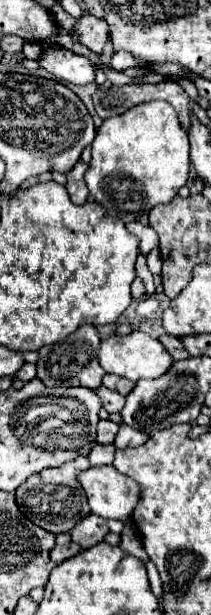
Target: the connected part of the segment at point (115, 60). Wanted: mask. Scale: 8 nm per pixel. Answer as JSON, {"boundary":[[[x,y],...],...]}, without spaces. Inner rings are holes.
{"boundary":[[[125,50],[114,51],[110,59],[110,66],[116,71],[123,71],[128,68],[139,68],[143,64],[150,65],[151,63],[140,61],[140,64],[138,64],[138,61]]]}

